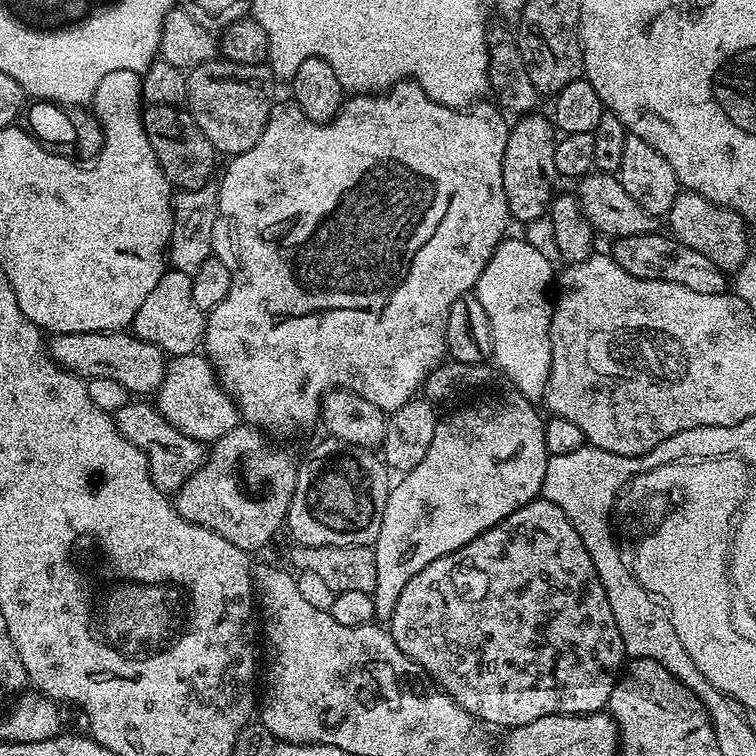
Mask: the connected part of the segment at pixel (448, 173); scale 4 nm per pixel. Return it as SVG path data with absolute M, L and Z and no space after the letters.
M411 82L397 84L387 94L353 95L351 98L345 99L339 116L335 120L328 121L327 124L319 124L310 118L306 118L306 114L302 109L297 108L295 103L287 103L273 103L272 113L268 119L266 130L262 130L262 138L258 138L258 142L254 142L254 146L250 146L250 150L246 150L246 154L238 154L237 156L231 157L227 161L228 169L225 170L224 177L218 180L218 191L220 194L220 207L218 212L223 219L224 216L228 219L228 224L232 227L232 240L236 243L236 252L240 255L240 261L234 264L232 285L226 294L226 298L222 298L222 302L218 302L218 306L213 312L207 313L206 323L204 325L204 338L202 341L203 355L207 356L208 360L212 363L212 368L216 371L216 377L219 378L220 385L232 397L236 407L240 410L241 417L247 423L263 430L265 433L271 434L273 437L292 436L299 428L308 428L315 420L317 423L321 419L320 401L324 399L327 392L333 391L333 389L347 390L358 394L362 398L366 398L366 402L374 402L374 406L381 408L385 414L390 414L394 410L398 410L406 402L413 400L417 393L423 389L428 375L439 364L445 363L446 349L444 339L446 338L446 318L450 314L450 306L454 306L454 302L458 302L458 298L469 295L475 289L482 270L486 270L486 266L490 262L494 250L500 245L500 241L505 239L507 232L504 231L507 230L508 224L510 225L506 190L502 186L502 158L506 154L506 142L508 141L510 124L509 121L504 121L505 113L495 103L492 105L484 104L488 102L477 102L467 110L442 106L438 102L431 100L418 85Z

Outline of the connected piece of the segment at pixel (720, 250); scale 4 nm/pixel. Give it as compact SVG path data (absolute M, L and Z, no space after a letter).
M680 191L674 198L674 206L670 206L666 223L672 227L672 239L690 246L690 250L698 250L698 254L706 254L725 274L734 274L746 262L750 251L749 225L734 210L718 206L710 198L702 198L702 194Z

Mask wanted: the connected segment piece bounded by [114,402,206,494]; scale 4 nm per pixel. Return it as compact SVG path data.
M130 402L126 406L122 406L122 410L114 413L114 419L117 426L120 427L120 433L131 444L138 446L138 450L142 450L154 486L158 486L160 492L175 494L182 486L182 482L186 482L186 478L190 478L190 474L194 474L204 465L205 445L201 441L182 434L182 430L170 426L170 422L166 422L166 418L162 418L162 414L151 403Z

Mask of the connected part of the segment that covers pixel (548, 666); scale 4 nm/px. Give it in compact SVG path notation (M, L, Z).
M537 498L526 505L522 505L520 509L514 510L505 520L498 522L490 530L483 532L478 538L466 542L466 546L462 546L458 550L454 550L445 556L439 556L437 560L430 562L430 566L418 570L418 574L414 574L414 578L410 578L410 582L406 582L406 586L402 586L402 594L398 594L398 602L392 611L390 623L392 623L392 625L390 625L390 631L394 642L398 646L398 650L402 650L402 654L406 654L410 657L413 662L422 669L425 677L435 680L442 691L446 694L450 694L450 698L454 698L458 702L458 706L462 706L462 710L466 710L471 716L475 716L477 721L484 723L485 720L488 724L497 724L498 727L504 728L503 730L521 728L530 722L538 722L538 718L546 718L547 716L586 716L590 712L601 711L601 709L607 705L608 699L611 698L617 679L621 675L622 669L626 664L622 634L618 634L618 622L614 622L614 614L611 612L610 600L606 596L606 590L603 589L603 584L599 580L599 575L596 572L590 554L586 550L586 546L582 542L578 530L574 530L570 518L566 518L566 514L558 506L554 506L554 502L543 498Z

